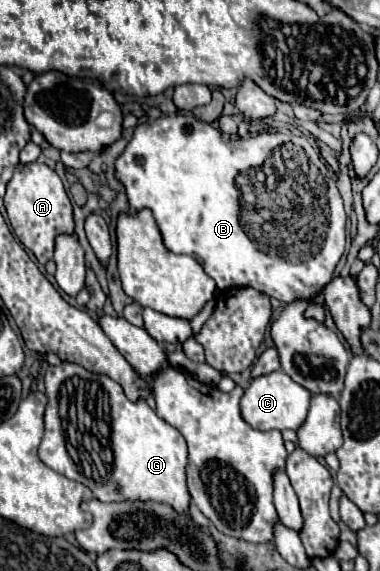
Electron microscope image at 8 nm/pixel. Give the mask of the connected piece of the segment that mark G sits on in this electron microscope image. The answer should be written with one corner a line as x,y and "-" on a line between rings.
61,363
57,367
49,367
45,373
45,393
47,393
47,409
45,409
45,437
39,447
39,457
45,465
55,469
57,473
83,483
93,491
103,503
111,501
157,501
171,505
177,513
189,515
191,495
187,489
187,443
183,435
161,421
157,413
145,403
131,403
121,385
113,379
89,373
81,365

